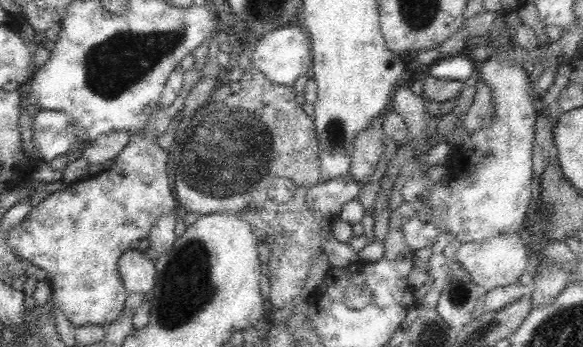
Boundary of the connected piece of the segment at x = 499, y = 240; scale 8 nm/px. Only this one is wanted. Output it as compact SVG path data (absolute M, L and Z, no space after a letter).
M524 232L500 233L478 242L460 244L454 254L455 262L468 271L474 284L478 285L483 292L487 293L499 286L518 284L520 277L526 272L530 253L526 249L522 234Z

